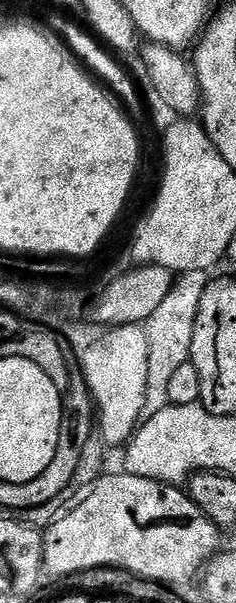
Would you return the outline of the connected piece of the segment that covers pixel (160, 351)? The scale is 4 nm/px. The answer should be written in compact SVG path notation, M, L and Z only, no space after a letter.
M189 270L180 272L173 280L171 289L168 290L162 304L151 313L145 322L144 329L147 333L147 388L143 399L143 408L140 409L140 422L150 420L151 417L161 412L170 402L167 384L180 365L187 363L192 358L195 321L198 317L199 302L203 293L211 282L210 274L203 270Z

